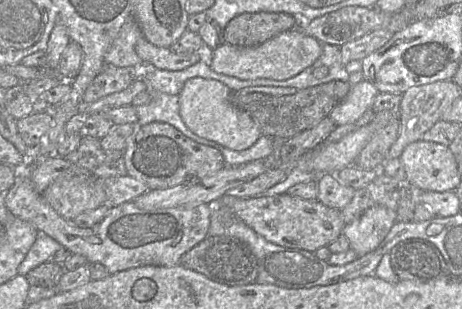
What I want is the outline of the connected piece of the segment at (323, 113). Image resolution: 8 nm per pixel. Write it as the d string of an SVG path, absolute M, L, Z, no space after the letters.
M333 80L321 85L297 90L295 94L285 96L233 91L231 102L253 118L262 135L270 137L276 142L284 142L313 127L323 118L329 117L333 108L347 96L350 88L351 85L348 82Z

